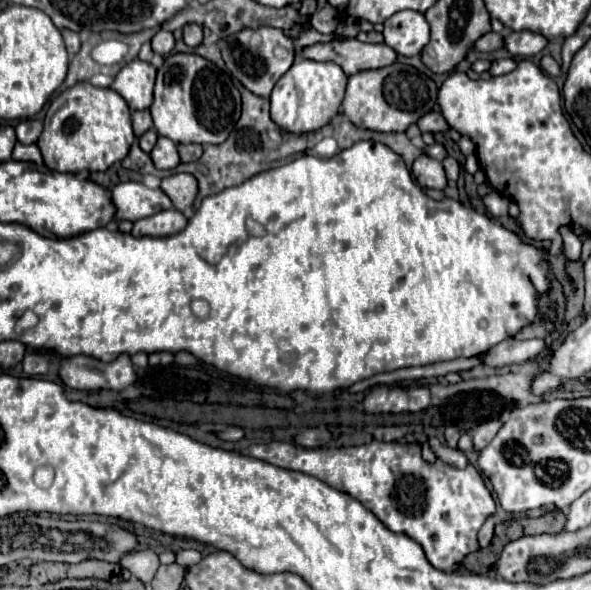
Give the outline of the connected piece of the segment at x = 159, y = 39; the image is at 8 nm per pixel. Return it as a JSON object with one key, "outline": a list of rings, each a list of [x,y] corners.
{"outline":[[[159,29],[159,31],[155,33],[151,45],[153,45],[153,51],[155,51],[155,53],[159,53],[159,55],[169,55],[169,53],[173,51],[173,47],[175,47],[175,37],[173,37],[173,33],[167,31],[167,29]]]}

